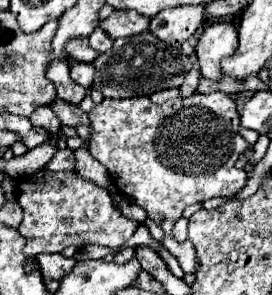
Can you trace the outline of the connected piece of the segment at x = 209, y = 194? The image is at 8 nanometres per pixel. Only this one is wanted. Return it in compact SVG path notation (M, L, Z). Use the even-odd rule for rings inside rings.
M212 92L212 94L208 94L208 96L204 96L204 94L192 94L192 96L188 96L188 98L168 100L168 102L164 102L162 106L152 104L150 98L146 98L146 96L136 96L136 98L126 98L126 100L104 98L98 106L92 108L92 112L88 114L88 118L90 118L90 124L92 124L92 144L88 144L90 154L92 154L92 156L94 156L94 158L96 158L96 160L108 170L108 174L110 174L112 182L116 184L116 188L118 188L124 196L128 196L136 206L144 208L146 214L148 214L148 218L154 220L154 222L166 232L166 240L162 242L162 245L177 258L182 270L185 273L195 273L198 267L198 262L194 246L190 241L182 243L175 241L172 235L172 226L174 226L176 220L182 216L182 210L184 210L186 206L190 206L190 204L194 204L194 202L204 202L204 200L208 200L208 198L232 198L232 196L236 196L236 194L246 186L246 180L248 180L246 170L236 168L236 162L238 162L240 154L248 148L248 142L240 136L240 118L238 118L236 104L234 104L232 96L228 96L228 94L224 94L224 92Z

